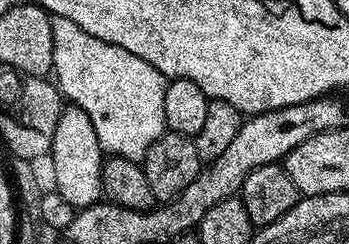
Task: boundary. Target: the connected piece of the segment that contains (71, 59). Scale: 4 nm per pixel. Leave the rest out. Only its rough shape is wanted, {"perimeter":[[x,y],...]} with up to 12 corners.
{"perimeter":[[52,16],[54,83],[108,156],[166,131],[166,77]]}

